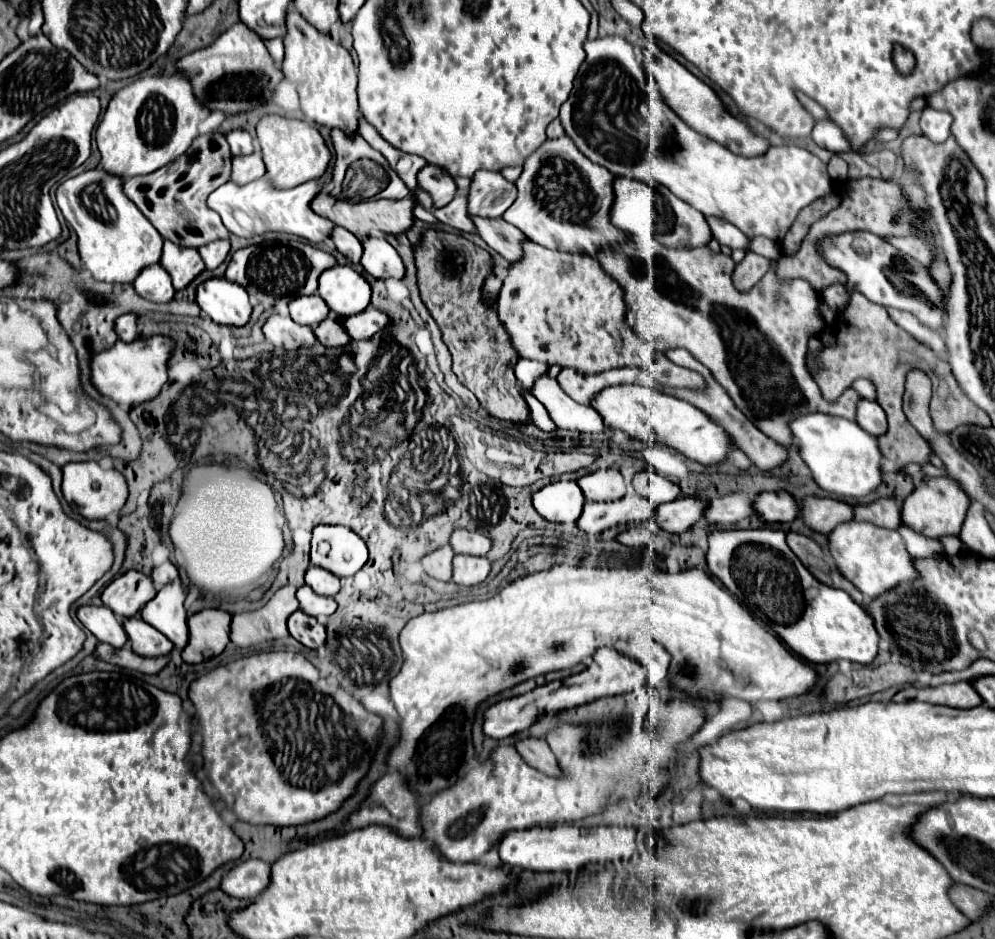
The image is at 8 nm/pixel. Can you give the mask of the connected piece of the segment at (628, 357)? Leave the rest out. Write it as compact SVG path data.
M531 239L521 241L521 259L509 265L509 273L503 281L503 287L497 297L497 311L509 329L513 345L517 345L517 353L525 359L543 361L547 365L571 367L583 375L597 375L617 367L639 367L653 375L653 379L661 385L673 387L703 387L703 381L689 369L675 365L665 359L663 353L645 345L633 331L625 329L625 299L623 289L615 279L603 273L599 263L589 255L577 255L567 251L557 251L549 247L541 247Z

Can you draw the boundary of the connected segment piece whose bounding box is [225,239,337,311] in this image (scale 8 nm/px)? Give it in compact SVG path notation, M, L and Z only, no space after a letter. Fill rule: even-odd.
M293 239L263 241L259 245L249 245L231 255L225 277L243 285L251 297L251 305L257 311L257 297L295 297L295 295L313 295L317 291L319 275L333 267L337 261L333 255ZM319 273L319 275L317 275Z

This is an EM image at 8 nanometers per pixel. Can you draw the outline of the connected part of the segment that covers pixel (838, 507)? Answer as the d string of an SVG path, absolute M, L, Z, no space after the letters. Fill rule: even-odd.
M805 497L799 517L817 533L831 533L837 525L851 521L851 505L829 497Z

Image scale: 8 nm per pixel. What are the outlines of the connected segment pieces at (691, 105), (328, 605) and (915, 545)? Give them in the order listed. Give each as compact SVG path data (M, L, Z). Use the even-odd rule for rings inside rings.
M661 51L661 59L647 59L643 61L645 71L655 77L659 93L663 95L665 103L669 103L669 107L673 111L677 111L677 115L681 115L681 119L685 119L685 123L689 123L697 133L707 135L709 139L721 143L723 147L727 147L731 153L735 155L743 155L743 157L755 157L767 151L769 143L761 137L757 137L743 121L735 119L733 115L729 115L723 107L723 103L719 101L719 97L715 95L715 91L705 85L701 79L697 79L691 71L687 71L679 61L675 61L671 55Z
M303 585L301 589L297 589L297 599L301 603L301 611L305 611L307 615L313 615L315 619L325 619L337 609L337 603L333 597L319 595L309 585Z
M905 525L899 527L899 533L901 533L901 537L905 539L907 551L909 551L913 557L925 559L925 557L939 557L939 555L943 557L943 555L945 555L945 549L943 549L941 541L937 541L937 539L923 537L923 535L911 531L911 529L905 527Z

